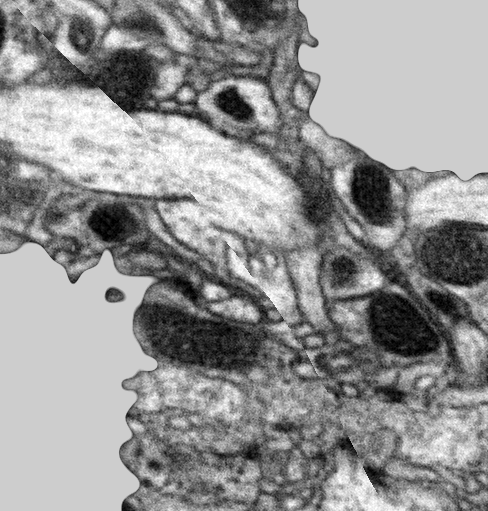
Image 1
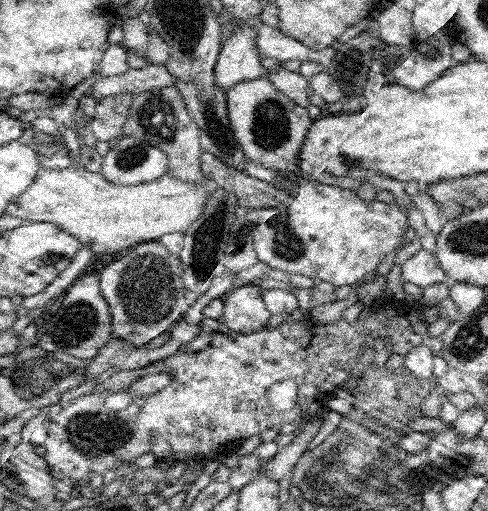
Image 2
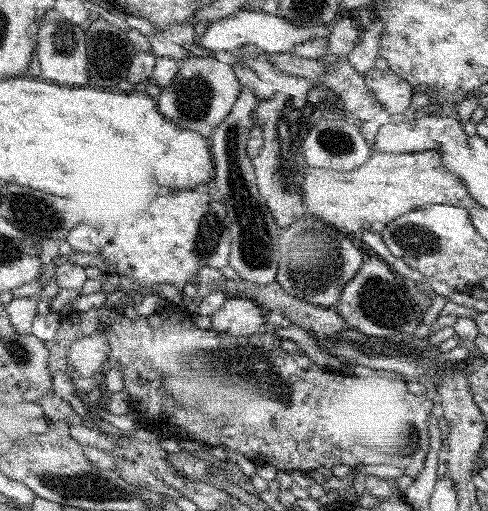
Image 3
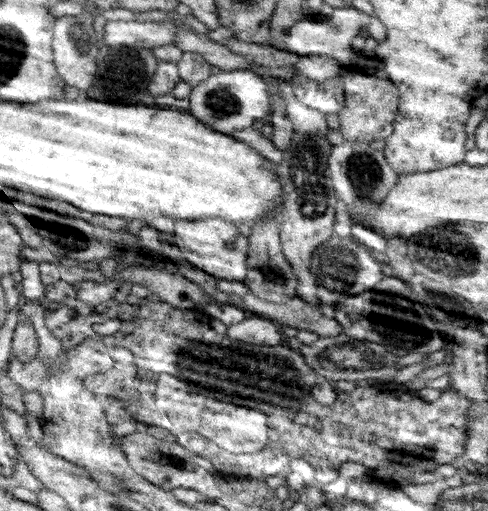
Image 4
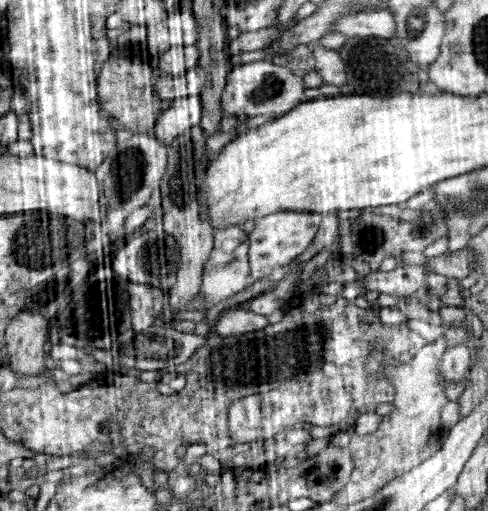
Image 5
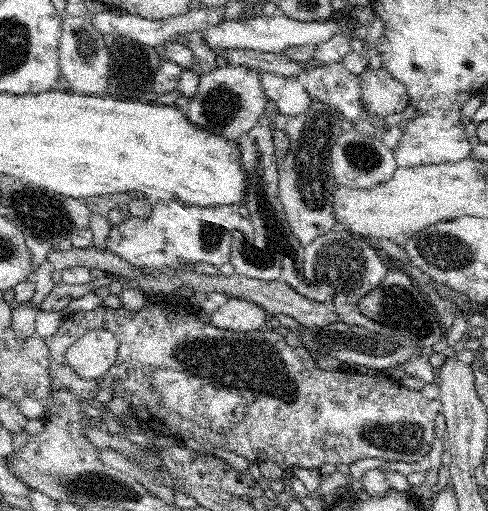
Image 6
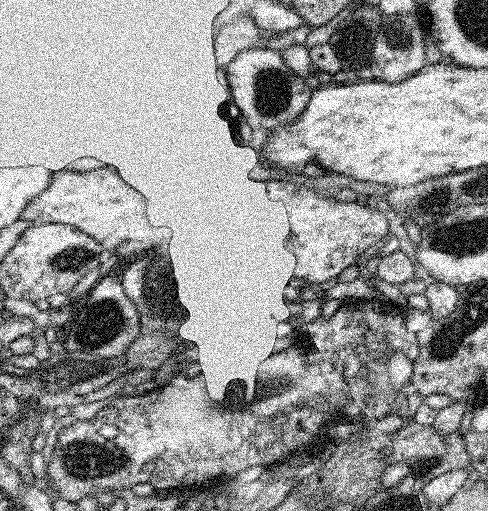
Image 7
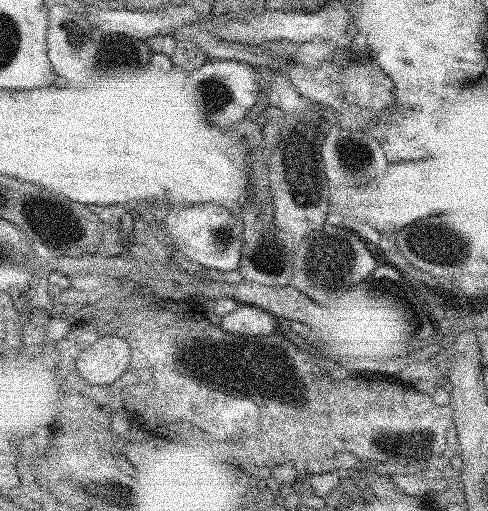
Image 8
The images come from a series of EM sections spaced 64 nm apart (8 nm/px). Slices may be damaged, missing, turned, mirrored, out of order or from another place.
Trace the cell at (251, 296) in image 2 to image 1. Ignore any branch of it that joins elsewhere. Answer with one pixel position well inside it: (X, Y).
(245, 312)

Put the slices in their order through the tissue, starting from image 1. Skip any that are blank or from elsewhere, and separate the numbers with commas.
1, 5, 4, 8, 6, 3, 7, 2

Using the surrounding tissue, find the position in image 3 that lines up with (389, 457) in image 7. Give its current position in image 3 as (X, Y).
(94, 437)

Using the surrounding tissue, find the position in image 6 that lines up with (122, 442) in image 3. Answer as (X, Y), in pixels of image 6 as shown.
(126, 441)

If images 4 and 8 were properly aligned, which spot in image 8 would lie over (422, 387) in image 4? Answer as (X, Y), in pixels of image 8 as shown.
(415, 377)

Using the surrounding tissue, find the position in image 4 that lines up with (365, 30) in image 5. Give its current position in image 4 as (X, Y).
(129, 40)

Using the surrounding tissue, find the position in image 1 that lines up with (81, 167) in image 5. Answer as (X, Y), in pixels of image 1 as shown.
(417, 181)

